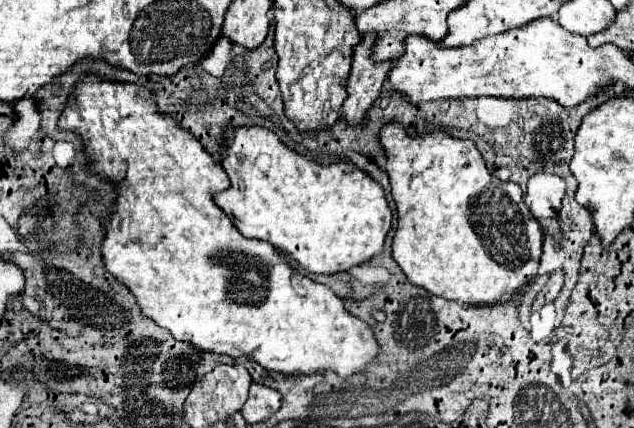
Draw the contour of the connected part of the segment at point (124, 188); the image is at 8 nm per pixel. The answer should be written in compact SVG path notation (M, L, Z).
M90 75L90 79L82 79L82 83L78 83L78 87L74 89L70 103L66 105L64 113L58 119L58 127L76 131L86 143L86 155L94 163L94 171L120 183L116 213L110 217L110 223L106 227L106 239L102 243L102 257L104 257L106 269L134 293L134 297L138 299L138 303L142 307L142 313L148 315L150 319L154 319L158 325L170 329L174 339L188 341L202 351L230 355L232 359L248 357L248 359L254 359L264 369L284 373L284 375L310 375L310 373L318 373L318 371L334 371L338 377L346 379L350 375L362 373L364 367L370 365L380 355L378 351L382 351L382 349L376 341L374 331L370 329L370 325L366 321L362 321L360 317L352 315L346 309L346 299L338 297L330 287L314 283L312 279L294 271L280 255L276 255L276 251L274 251L274 247L270 247L270 243L250 241L238 233L238 229L230 223L226 213L214 201L216 193L230 187L230 179L228 179L226 171L222 169L220 163L216 163L212 159L212 155L208 151L204 151L204 147L200 145L200 141L194 135L180 129L178 123L174 123L174 119L156 111L156 101L144 87L138 87L132 83L116 83L110 79L98 79L98 77Z

